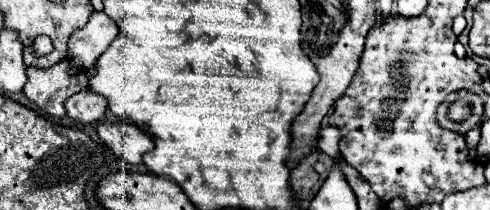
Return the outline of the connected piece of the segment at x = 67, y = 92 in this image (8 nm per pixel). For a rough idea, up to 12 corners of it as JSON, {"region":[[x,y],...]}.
{"region":[[69,60],[27,68],[23,94],[63,118],[65,100],[87,88]]}

